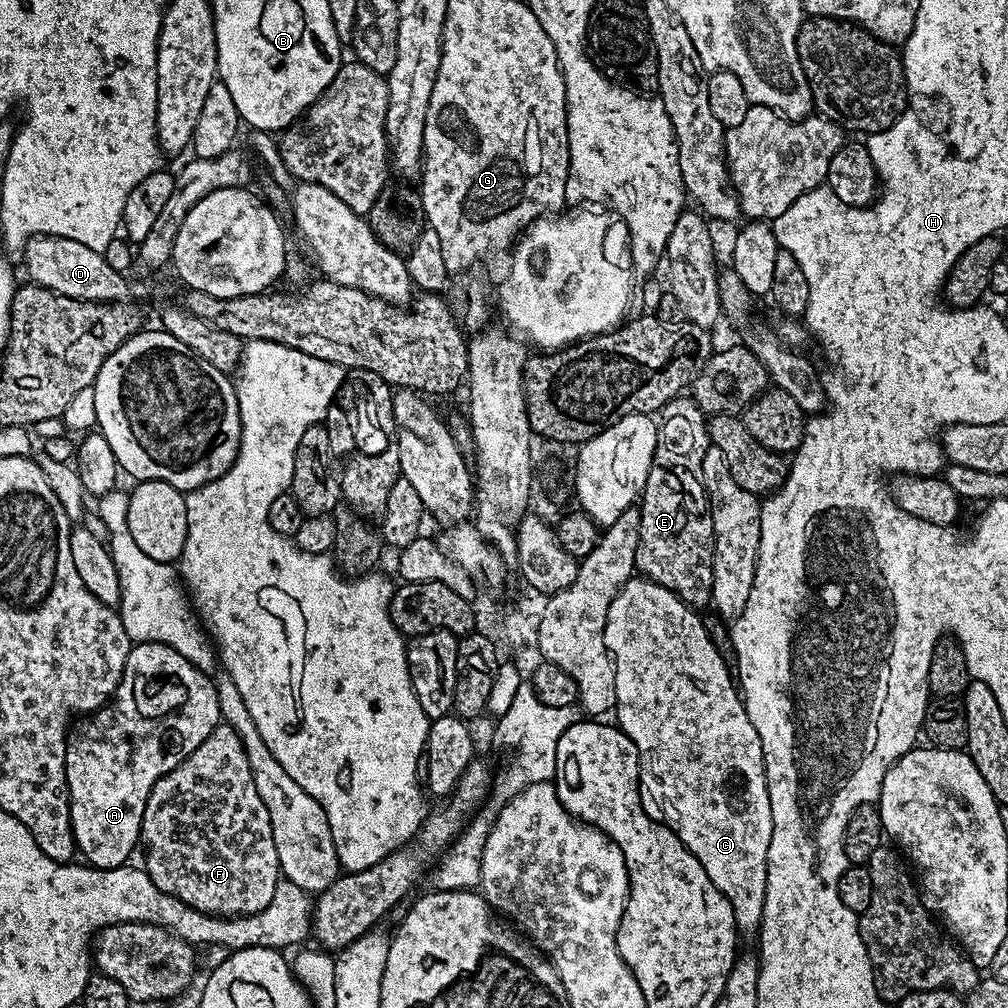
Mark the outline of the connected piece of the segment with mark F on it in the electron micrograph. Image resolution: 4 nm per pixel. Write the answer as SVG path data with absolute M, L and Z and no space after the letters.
M223 722L217 724L194 754L154 782L142 814L140 839L145 848L142 864L154 886L213 916L258 914L258 910L270 906L270 898L274 898L274 890L282 878L270 813L258 794L242 738Z

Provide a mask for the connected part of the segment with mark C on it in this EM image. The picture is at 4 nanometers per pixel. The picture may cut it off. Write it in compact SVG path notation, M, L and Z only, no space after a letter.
M633 578L626 581L620 587L619 594L610 602L610 610L606 618L606 630L604 641L608 647L608 653L612 655L614 666L614 686L616 687L616 707L614 709L615 723L621 732L632 739L636 747L636 753L640 756L640 786L641 789L660 807L659 815L663 823L684 844L698 862L706 870L710 882L718 886L718 890L730 902L734 910L734 922L737 933L759 933L764 922L764 903L766 902L766 870L768 869L768 851L770 850L770 838L772 837L772 815L770 814L770 794L766 782L766 770L762 758L762 738L758 738L758 730L754 730L754 722L750 722L750 714L746 714L744 701L737 685L734 683L733 673L724 665L716 644L712 641L710 633L704 629L704 624L696 616L689 605L685 604L676 593L668 586L655 584L647 578Z

